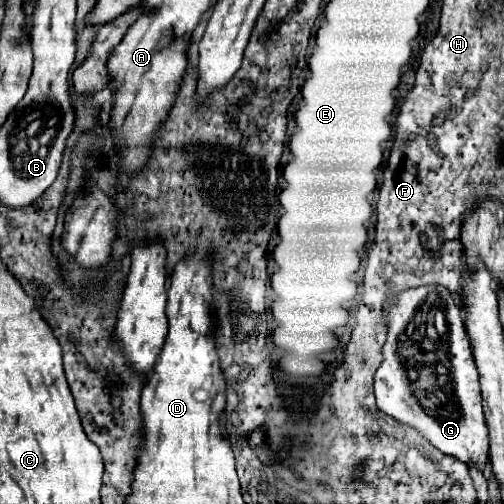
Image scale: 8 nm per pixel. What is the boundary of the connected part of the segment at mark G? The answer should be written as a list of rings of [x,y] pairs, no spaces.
[[[425,285],[391,297],[385,311],[389,319],[389,333],[383,345],[385,359],[375,373],[375,399],[379,411],[417,429],[441,453],[467,465],[471,463],[477,471],[485,473],[489,465],[489,431],[481,409],[479,373],[473,351],[469,349],[469,337],[465,337],[461,307],[445,287]]]

